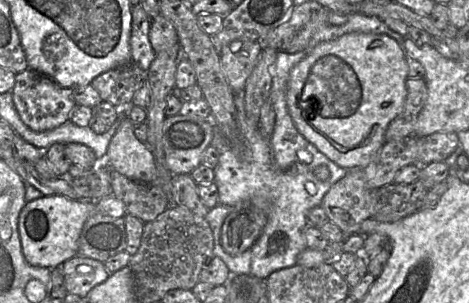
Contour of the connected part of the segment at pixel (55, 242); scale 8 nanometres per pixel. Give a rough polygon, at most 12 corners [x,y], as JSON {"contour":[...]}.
{"contour":[[112,193],[27,202],[18,221],[32,266],[53,269],[78,255],[84,224],[98,212],[127,215]]}

